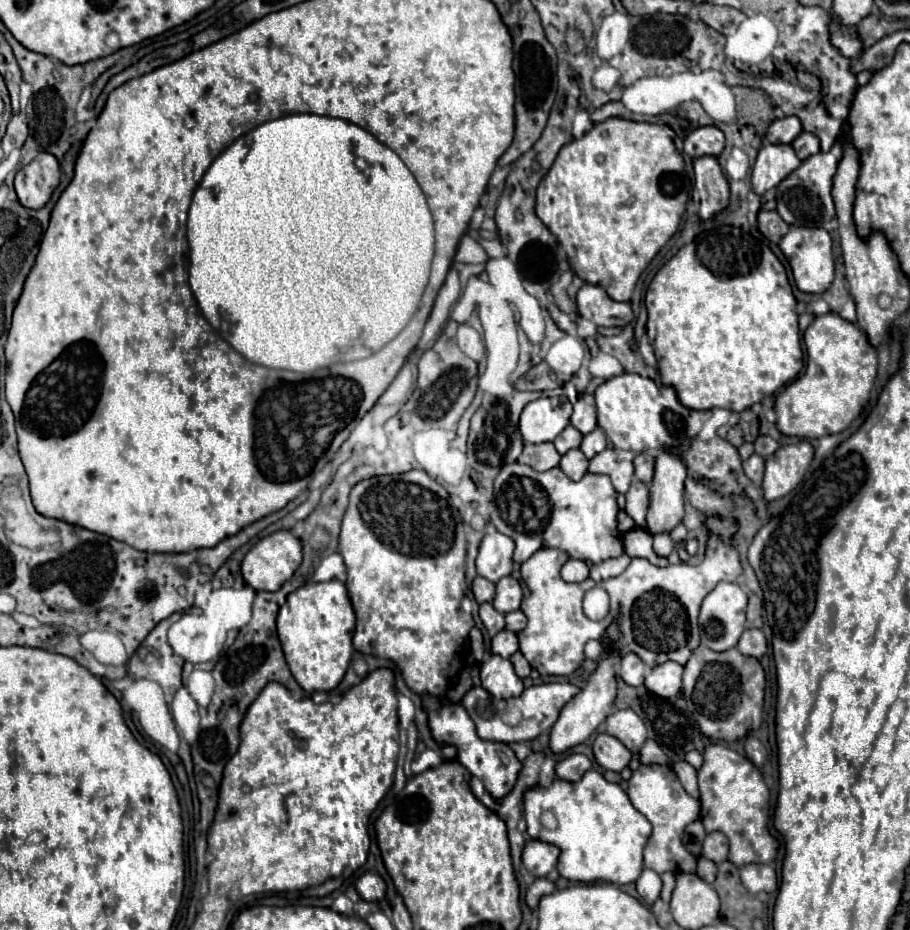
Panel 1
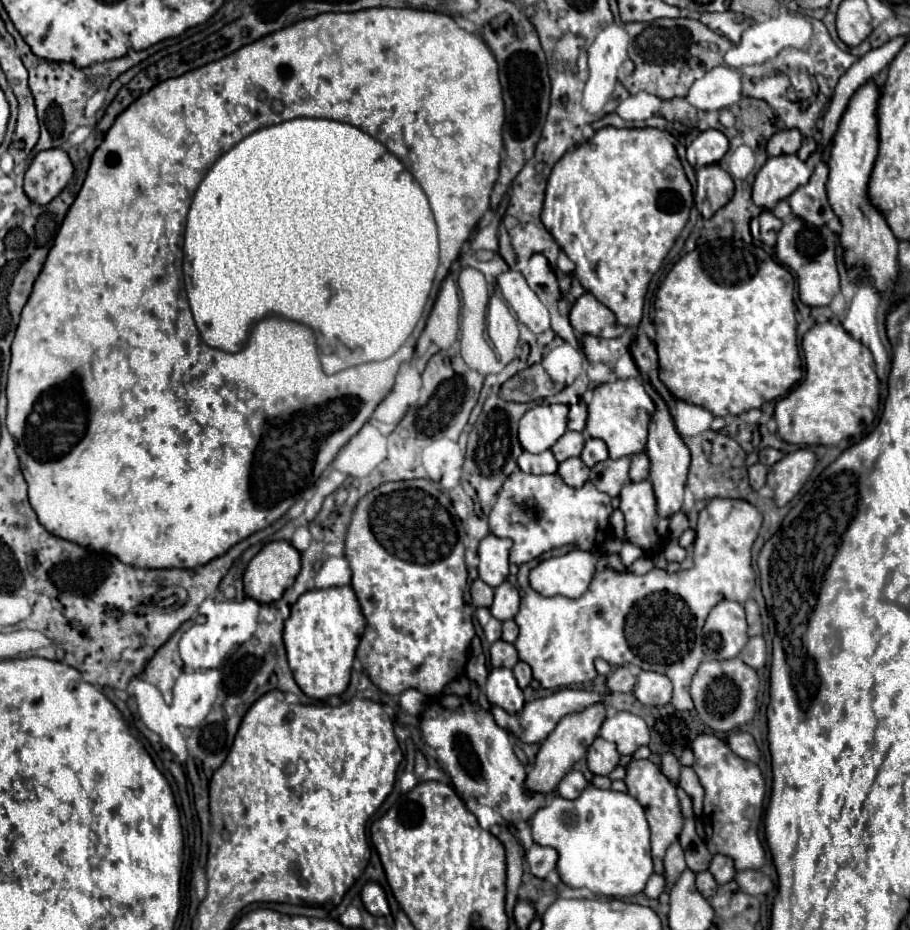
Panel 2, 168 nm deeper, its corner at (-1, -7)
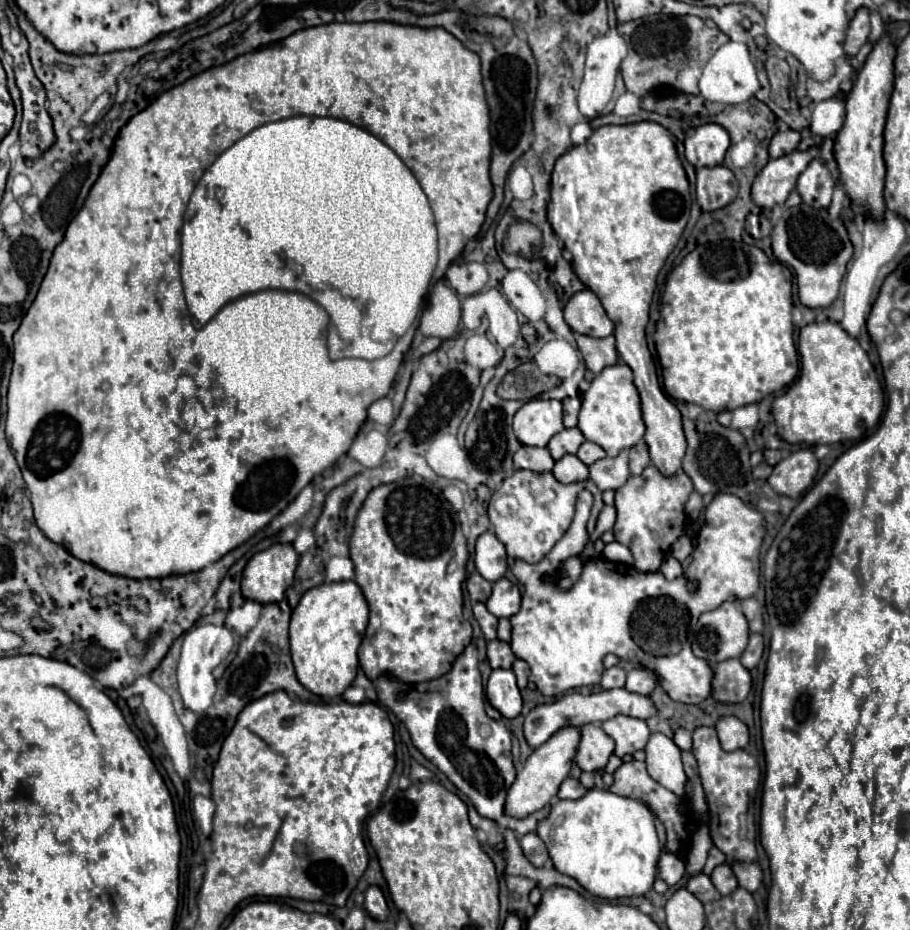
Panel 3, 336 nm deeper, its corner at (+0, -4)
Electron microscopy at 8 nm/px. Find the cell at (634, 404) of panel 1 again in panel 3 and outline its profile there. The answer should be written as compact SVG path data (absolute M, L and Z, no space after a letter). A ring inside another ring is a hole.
M614 364L604 368L590 384L588 392L582 400L582 410L578 416L578 428L584 430L584 438L588 442L604 448L608 456L618 456L620 450L632 448L644 436L644 422L640 412L638 390L632 384L632 372L626 364Z

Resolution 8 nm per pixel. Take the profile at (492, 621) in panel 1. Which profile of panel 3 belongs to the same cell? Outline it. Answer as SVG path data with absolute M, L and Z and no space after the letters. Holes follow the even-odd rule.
M474 604L474 618L478 620L482 632L484 632L484 638L486 640L494 640L496 638L496 624L498 624L498 618L494 614L490 614L486 610L484 604Z

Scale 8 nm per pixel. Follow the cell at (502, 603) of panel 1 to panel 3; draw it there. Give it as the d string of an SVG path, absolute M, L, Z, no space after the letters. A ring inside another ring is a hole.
M500 578L492 586L492 596L486 600L486 608L496 618L510 618L520 610L520 590L510 580Z

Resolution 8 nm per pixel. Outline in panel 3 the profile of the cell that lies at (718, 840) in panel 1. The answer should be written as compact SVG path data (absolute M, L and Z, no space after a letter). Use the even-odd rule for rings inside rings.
M720 864L714 868L712 872L712 882L716 886L716 890L722 894L722 896L728 896L730 892L734 892L738 888L738 882L736 882L736 876L734 872L730 870L728 864Z

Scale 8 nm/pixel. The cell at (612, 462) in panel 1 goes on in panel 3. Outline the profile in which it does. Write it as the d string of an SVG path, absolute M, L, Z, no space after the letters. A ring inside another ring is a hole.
M622 450L614 458L602 458L590 466L590 480L600 490L618 490L628 478L628 450Z

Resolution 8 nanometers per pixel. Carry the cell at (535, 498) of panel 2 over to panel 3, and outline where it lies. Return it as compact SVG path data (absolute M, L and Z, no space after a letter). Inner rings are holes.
M516 470L510 478L506 478L490 500L488 516L494 526L494 534L504 544L508 556L526 560L530 564L540 562L570 528L576 496L580 490L590 490L594 496L592 514L588 520L588 532L592 534L596 526L596 518L604 506L602 492L596 488L592 480L584 480L576 484L560 484L552 472L536 474L526 470Z

